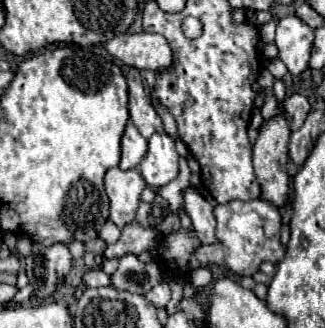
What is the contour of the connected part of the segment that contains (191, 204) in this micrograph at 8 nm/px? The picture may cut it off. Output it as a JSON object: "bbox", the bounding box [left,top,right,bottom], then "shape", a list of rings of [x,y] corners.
{"bbox":[183,185,215,243],"shape":[[[189,185],[183,191],[183,209],[189,215],[197,237],[203,243],[215,243],[215,217],[211,203],[193,187]]]}

